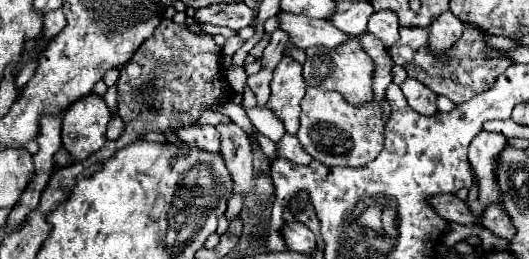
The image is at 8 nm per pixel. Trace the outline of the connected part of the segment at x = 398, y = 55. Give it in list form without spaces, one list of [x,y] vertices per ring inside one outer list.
[[[472,25],[464,27],[464,35],[460,37],[458,43],[454,43],[450,47],[450,53],[446,53],[446,57],[434,57],[434,53],[430,53],[426,49],[426,33],[428,33],[428,29],[400,27],[400,39],[394,43],[394,47],[388,49],[388,53],[396,65],[402,65],[408,71],[408,77],[420,81],[422,85],[432,89],[436,95],[448,97],[456,105],[490,89],[494,85],[494,81],[498,79],[498,75],[504,73],[508,69],[508,65],[512,65],[512,61],[506,57],[488,59],[486,51],[490,47],[484,43],[482,31]]]

